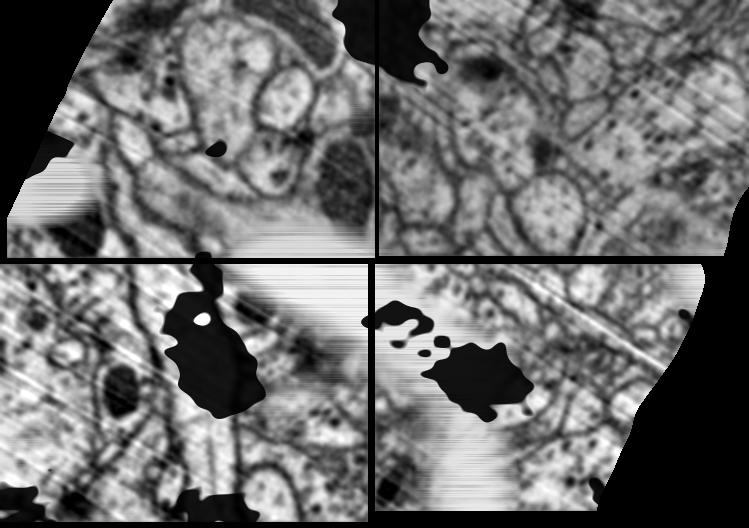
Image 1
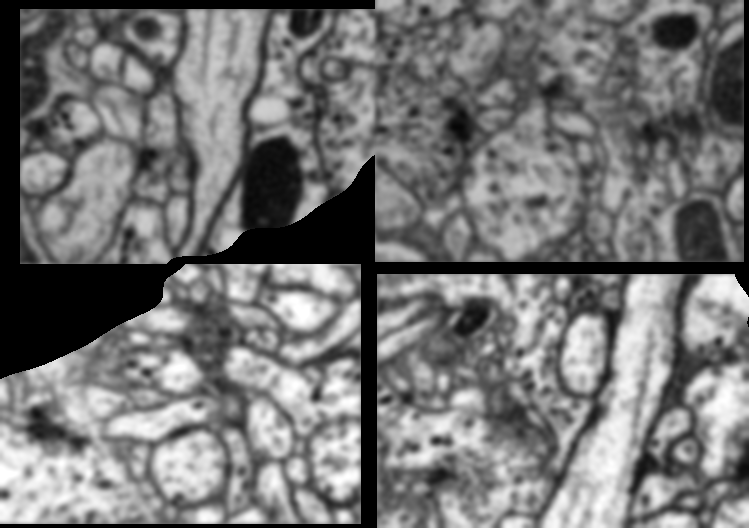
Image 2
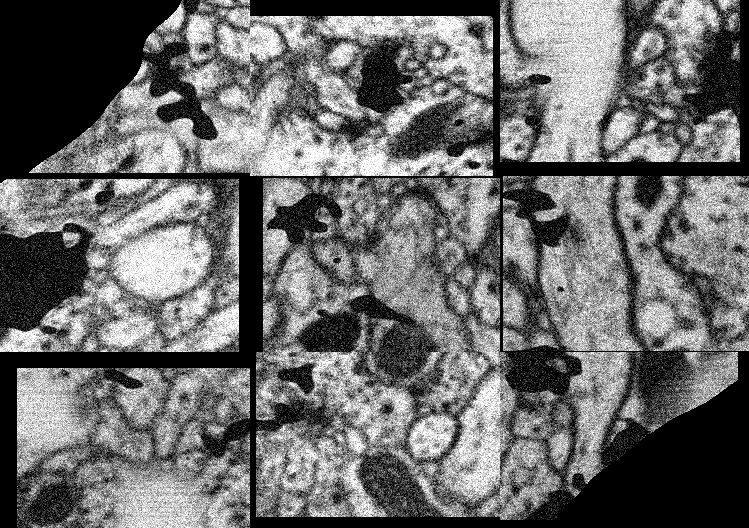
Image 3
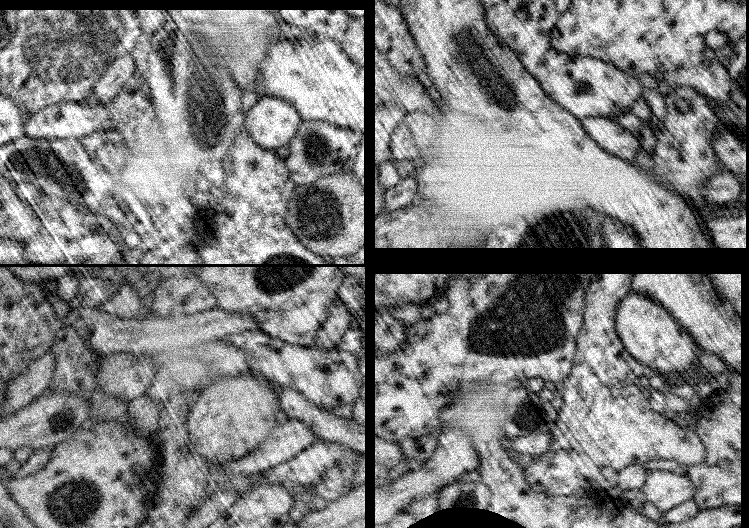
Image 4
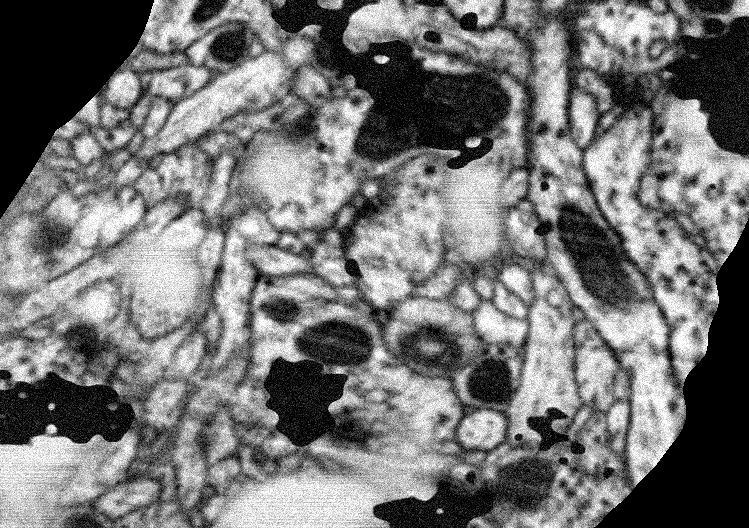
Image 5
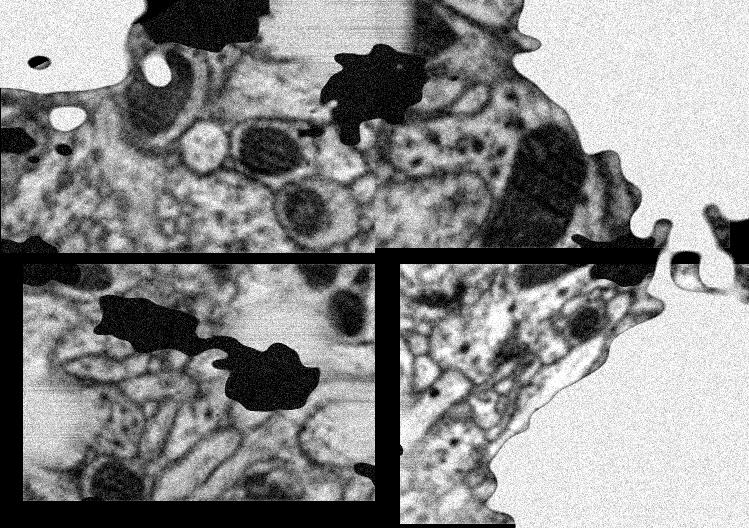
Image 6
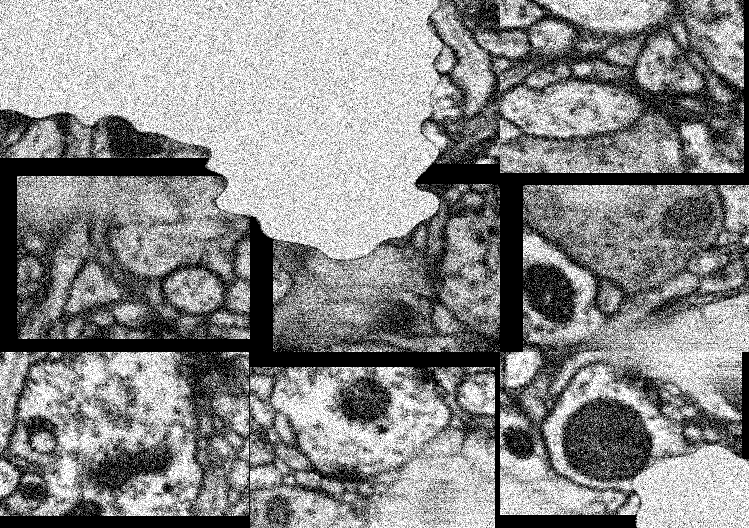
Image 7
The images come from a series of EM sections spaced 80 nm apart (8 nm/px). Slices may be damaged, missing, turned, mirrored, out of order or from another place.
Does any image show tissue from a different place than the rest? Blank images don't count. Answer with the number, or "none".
7

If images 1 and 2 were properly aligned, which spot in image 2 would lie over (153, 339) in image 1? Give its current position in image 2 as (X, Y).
(254, 46)

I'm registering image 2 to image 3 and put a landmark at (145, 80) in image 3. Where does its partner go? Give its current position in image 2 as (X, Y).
(165, 304)

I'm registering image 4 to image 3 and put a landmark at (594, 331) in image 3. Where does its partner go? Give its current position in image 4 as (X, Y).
(458, 55)

